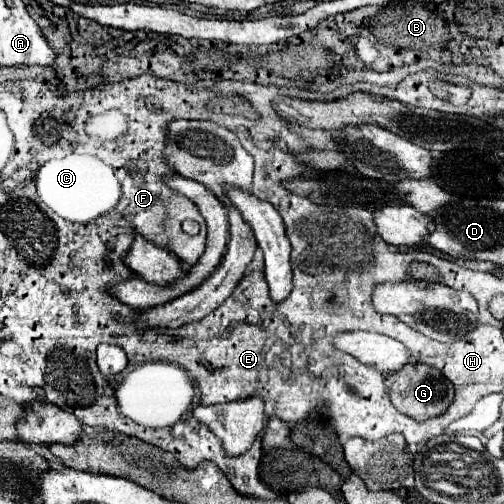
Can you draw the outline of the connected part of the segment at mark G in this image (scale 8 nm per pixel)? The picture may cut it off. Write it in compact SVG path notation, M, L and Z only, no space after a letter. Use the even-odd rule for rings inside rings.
M405 364L399 372L391 372L387 376L387 394L391 404L401 412L415 420L427 420L443 414L453 402L453 384L433 366L427 364Z

